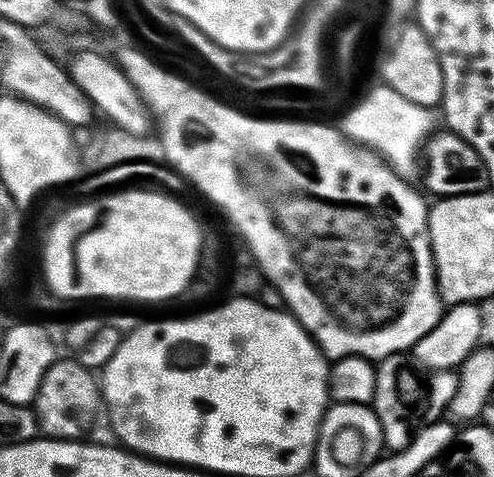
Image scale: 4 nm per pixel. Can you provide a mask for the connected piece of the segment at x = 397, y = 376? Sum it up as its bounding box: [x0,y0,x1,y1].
[372,364,458,451]

